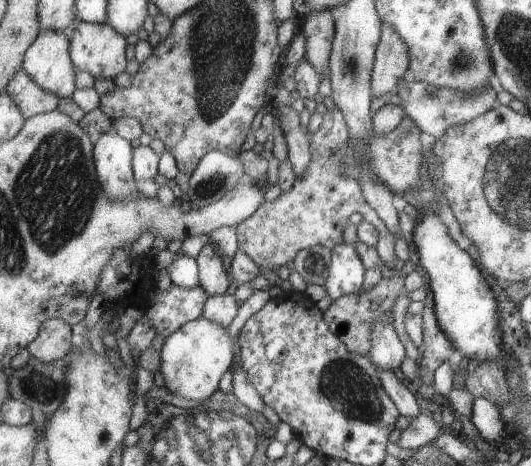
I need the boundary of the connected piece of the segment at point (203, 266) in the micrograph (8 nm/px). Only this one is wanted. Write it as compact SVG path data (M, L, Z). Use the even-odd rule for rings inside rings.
M206 243L195 258L198 265L198 280L200 286L208 295L223 295L231 284L231 276L224 268L221 256L216 252L214 245Z

